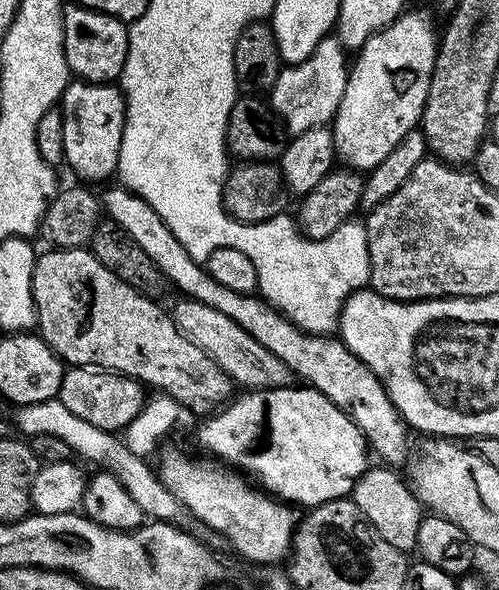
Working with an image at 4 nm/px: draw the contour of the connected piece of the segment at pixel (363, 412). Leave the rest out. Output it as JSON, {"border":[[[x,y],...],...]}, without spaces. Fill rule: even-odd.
{"border":[[[115,186],[102,192],[102,208],[107,219],[117,224],[130,239],[154,262],[160,270],[161,277],[169,280],[185,297],[204,303],[214,310],[232,318],[246,332],[255,338],[262,346],[286,364],[291,375],[301,376],[303,383],[310,388],[317,388],[334,406],[338,406],[362,430],[369,449],[381,456],[388,466],[400,466],[409,459],[408,435],[410,429],[400,417],[399,410],[390,402],[382,382],[371,370],[352,353],[344,341],[332,334],[313,334],[301,332],[298,325],[287,320],[282,313],[276,311],[267,300],[256,294],[230,290],[222,286],[208,273],[207,267],[201,266],[196,260],[186,254],[182,242],[174,238],[174,234],[158,218],[158,214],[140,196],[134,195],[129,188]]]}

